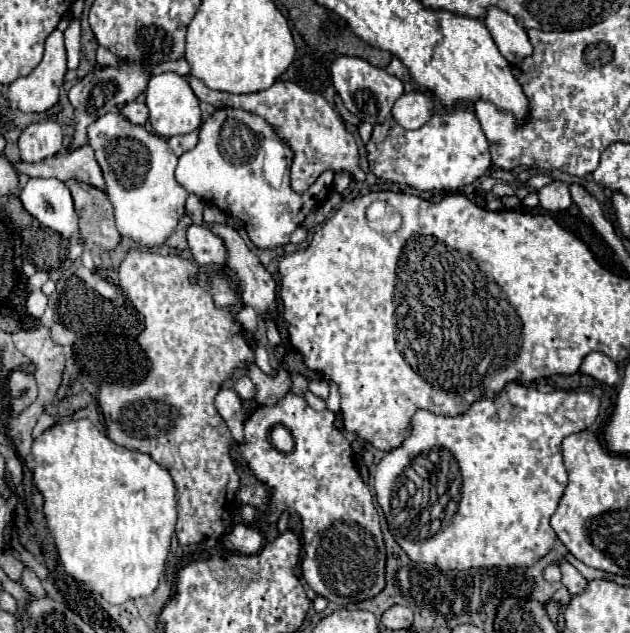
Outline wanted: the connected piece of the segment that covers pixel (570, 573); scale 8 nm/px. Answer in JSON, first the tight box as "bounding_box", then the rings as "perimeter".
{"bounding_box":[558,560,586,596],"perimeter":[[[566,560],[558,562],[560,566],[560,572],[562,572],[562,584],[568,588],[568,592],[574,596],[574,594],[580,594],[586,586],[586,578]]]}

